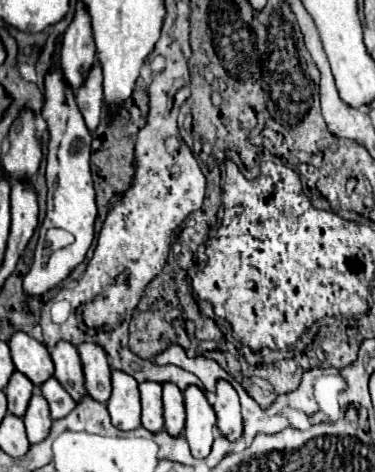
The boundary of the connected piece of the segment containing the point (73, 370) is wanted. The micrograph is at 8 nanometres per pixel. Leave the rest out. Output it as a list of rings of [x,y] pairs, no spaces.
[[[58,342],[56,348],[52,350],[52,360],[56,366],[54,378],[64,386],[64,390],[76,402],[82,402],[82,398],[86,396],[86,386],[84,386],[84,372],[78,350],[70,342]]]

